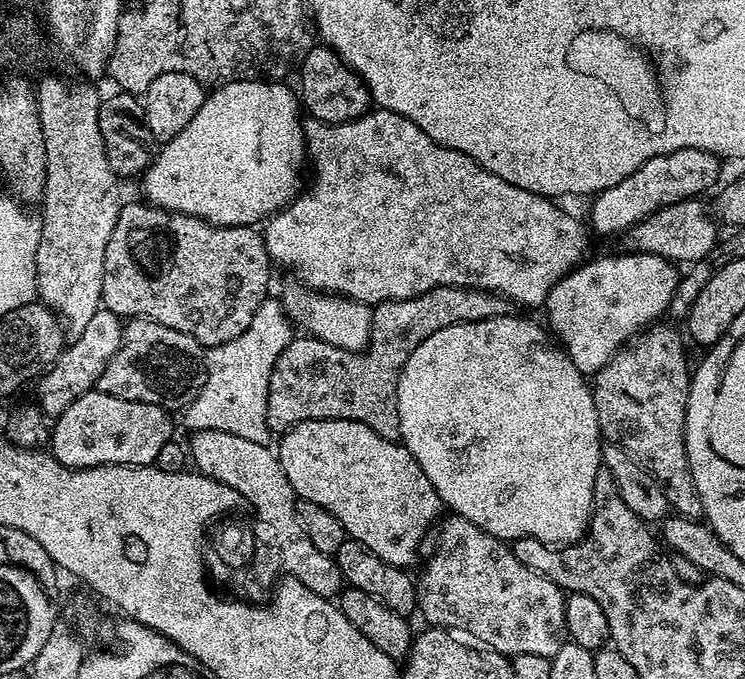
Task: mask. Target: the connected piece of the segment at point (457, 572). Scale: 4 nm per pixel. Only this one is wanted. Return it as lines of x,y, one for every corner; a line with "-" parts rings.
455,514
445,515
439,528
436,549
420,576
418,572
419,615
424,615
429,625
457,633
469,632
473,641
509,658
522,654
542,654
550,658
558,654
568,640
564,589
542,574
526,570
526,566
514,558
511,547
505,541
486,534
486,530
474,526
474,522
466,518

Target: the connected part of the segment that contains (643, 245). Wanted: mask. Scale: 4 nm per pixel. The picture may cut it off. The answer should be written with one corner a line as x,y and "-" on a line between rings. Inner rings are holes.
700,198
683,200
677,204
671,204
668,208
659,208
652,216
639,220
626,233
628,244
632,247
629,249
636,254
661,256
663,260
679,262
681,265
684,263
684,266
697,264
699,260
709,256
718,243
717,221
714,219
709,205
707,208
703,204
704,202

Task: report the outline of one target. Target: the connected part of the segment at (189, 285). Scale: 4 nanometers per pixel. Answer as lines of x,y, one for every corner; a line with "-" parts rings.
125,203
118,214
114,234
106,242
106,262
102,278
102,304
107,311
121,318
143,318
162,326
170,326
193,336
205,349
230,342
250,326
258,306
269,295
268,279
273,261
264,245
264,237
255,227
219,228
196,216
181,212
157,211
152,224
144,217
143,203

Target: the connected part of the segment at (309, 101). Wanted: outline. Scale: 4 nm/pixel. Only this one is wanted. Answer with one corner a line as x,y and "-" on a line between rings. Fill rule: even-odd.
327,46
312,47
306,58
300,61
299,72
298,99
311,119
322,120
326,124
345,124
369,111
370,93
364,79
344,63
336,49

